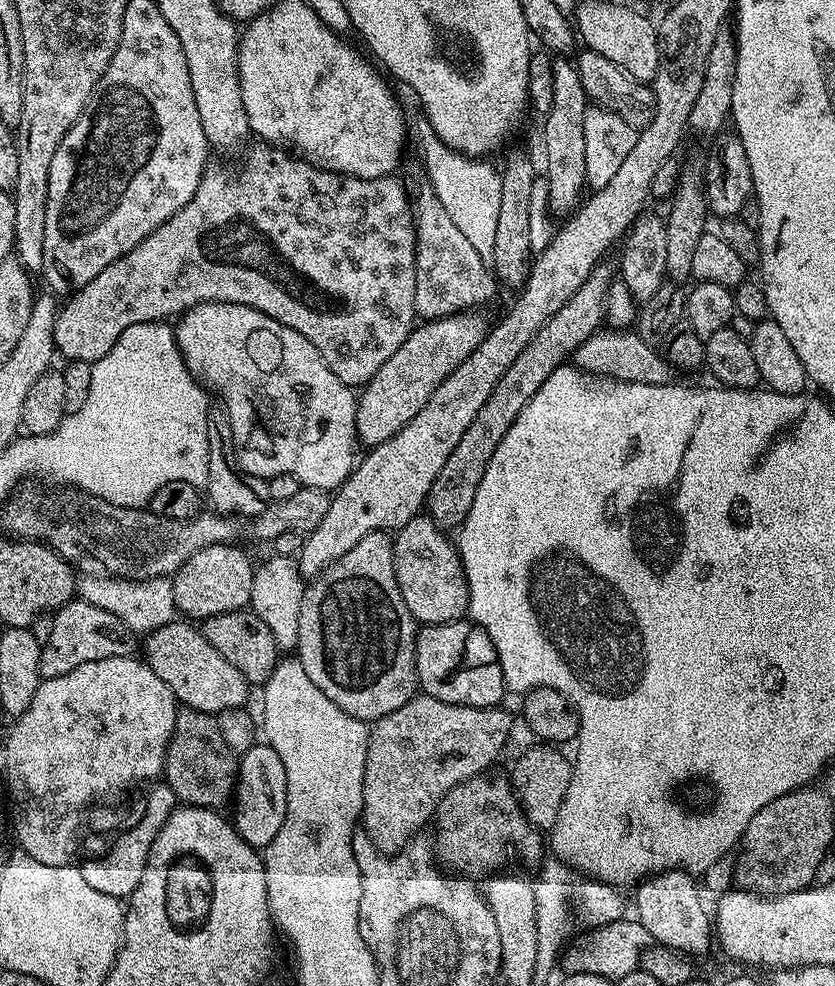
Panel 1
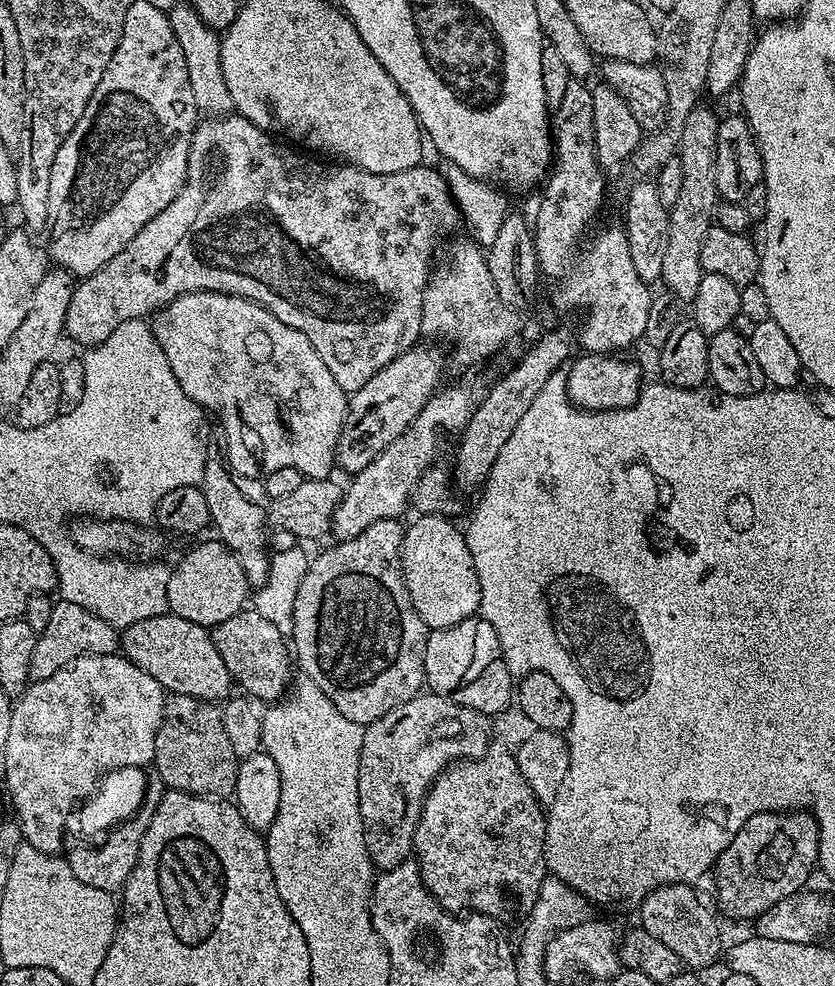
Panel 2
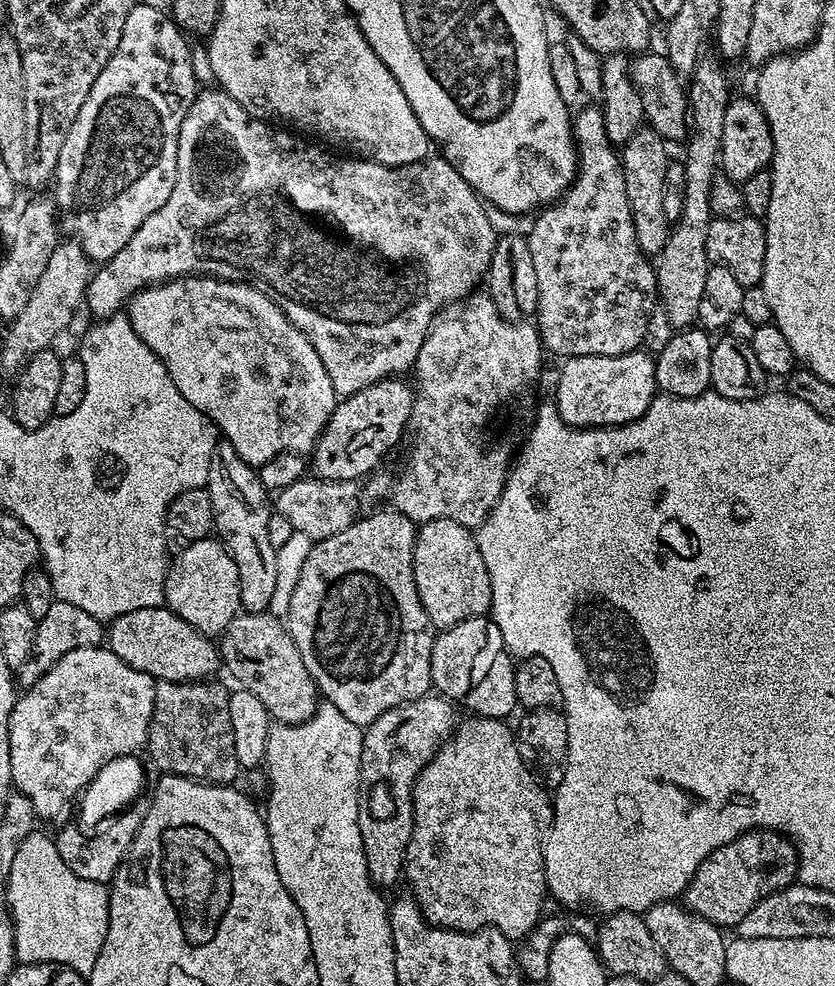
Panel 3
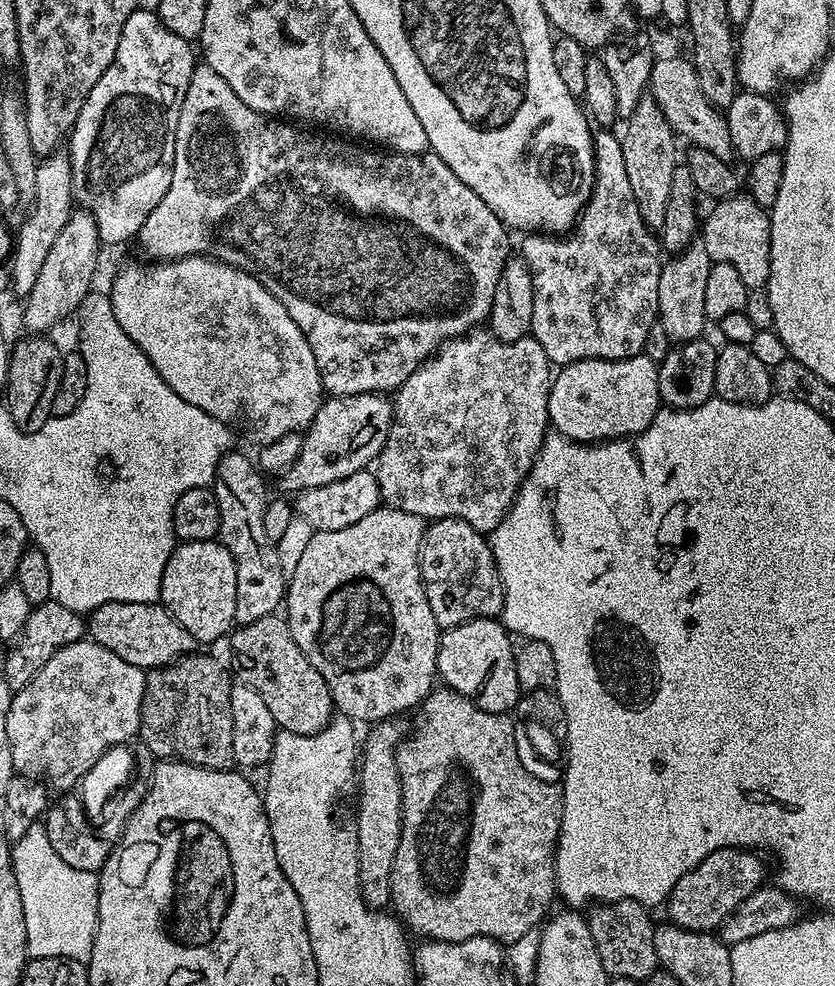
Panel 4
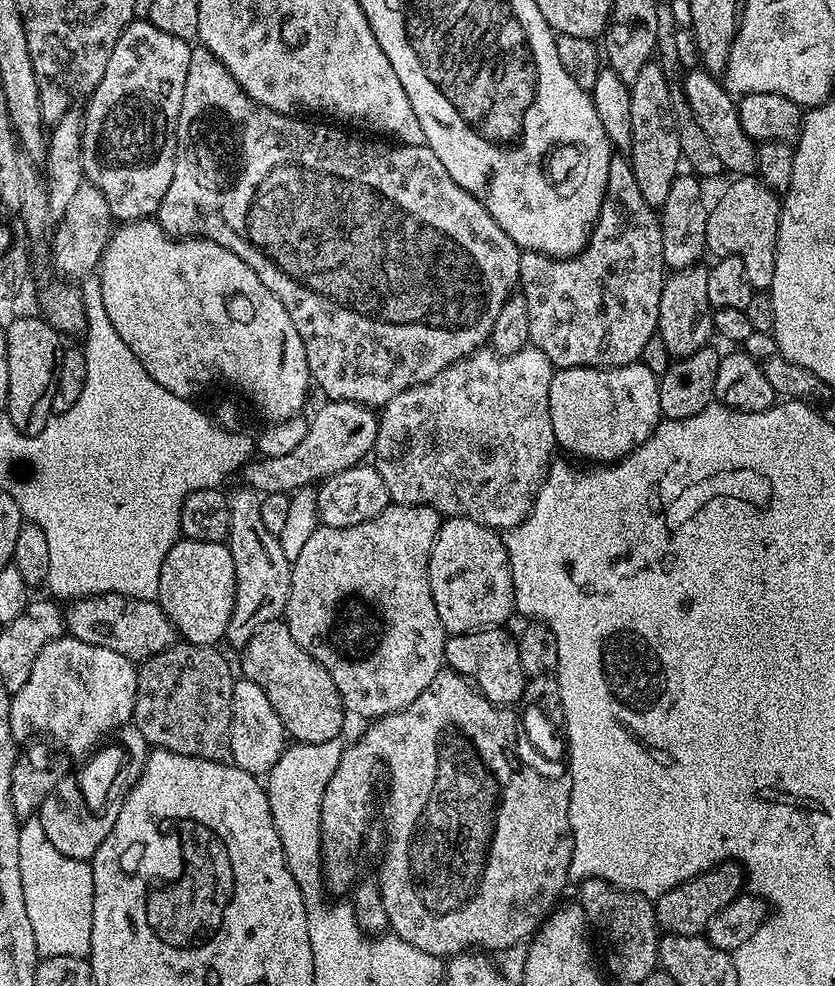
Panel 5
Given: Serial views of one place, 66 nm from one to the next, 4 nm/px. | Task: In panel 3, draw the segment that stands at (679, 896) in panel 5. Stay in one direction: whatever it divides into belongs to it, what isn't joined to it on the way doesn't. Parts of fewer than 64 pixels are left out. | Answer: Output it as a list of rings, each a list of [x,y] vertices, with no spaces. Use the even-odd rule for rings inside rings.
[[[769,828],[743,832],[726,846],[718,846],[690,878],[682,893],[682,903],[689,912],[706,918],[721,930],[732,930],[762,898],[780,888],[787,888],[797,879],[796,847],[786,836]]]

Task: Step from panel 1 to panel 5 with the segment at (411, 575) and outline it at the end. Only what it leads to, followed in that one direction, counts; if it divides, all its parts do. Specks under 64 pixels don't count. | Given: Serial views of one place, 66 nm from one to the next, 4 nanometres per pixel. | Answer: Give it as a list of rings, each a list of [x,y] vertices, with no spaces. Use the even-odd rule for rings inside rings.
[[[465,516],[447,517],[430,550],[428,577],[438,618],[442,618],[448,636],[498,628],[507,625],[507,620],[514,616],[516,599],[508,552],[501,533],[495,528],[488,528]]]

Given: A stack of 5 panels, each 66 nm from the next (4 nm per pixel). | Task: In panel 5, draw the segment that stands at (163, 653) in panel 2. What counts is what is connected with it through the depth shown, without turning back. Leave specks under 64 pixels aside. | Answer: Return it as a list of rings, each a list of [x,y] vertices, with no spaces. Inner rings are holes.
[[[113,592],[71,601],[64,612],[64,622],[67,635],[94,646],[106,646],[106,650],[114,650],[114,654],[122,654],[133,662],[143,662],[174,642],[172,623],[156,600],[130,598]]]

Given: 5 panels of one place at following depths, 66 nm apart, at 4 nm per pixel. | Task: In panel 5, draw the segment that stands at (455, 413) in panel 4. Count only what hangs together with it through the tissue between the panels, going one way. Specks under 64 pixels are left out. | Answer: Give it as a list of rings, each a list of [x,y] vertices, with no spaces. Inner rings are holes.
[[[527,346],[509,356],[499,356],[491,350],[477,350],[471,356],[465,356],[464,359],[454,362],[446,370],[427,380],[425,384],[414,385],[384,405],[378,416],[380,425],[374,449],[374,457],[376,456],[374,466],[378,474],[382,474],[382,482],[386,482],[389,501],[393,504],[425,504],[445,517],[465,516],[497,530],[510,530],[522,523],[530,514],[538,490],[544,485],[544,476],[554,459],[552,451],[557,451],[558,448],[554,438],[554,426],[550,422],[550,382],[553,371],[554,365],[550,362],[550,358],[546,358],[546,354],[542,354],[542,350],[534,346]]]

